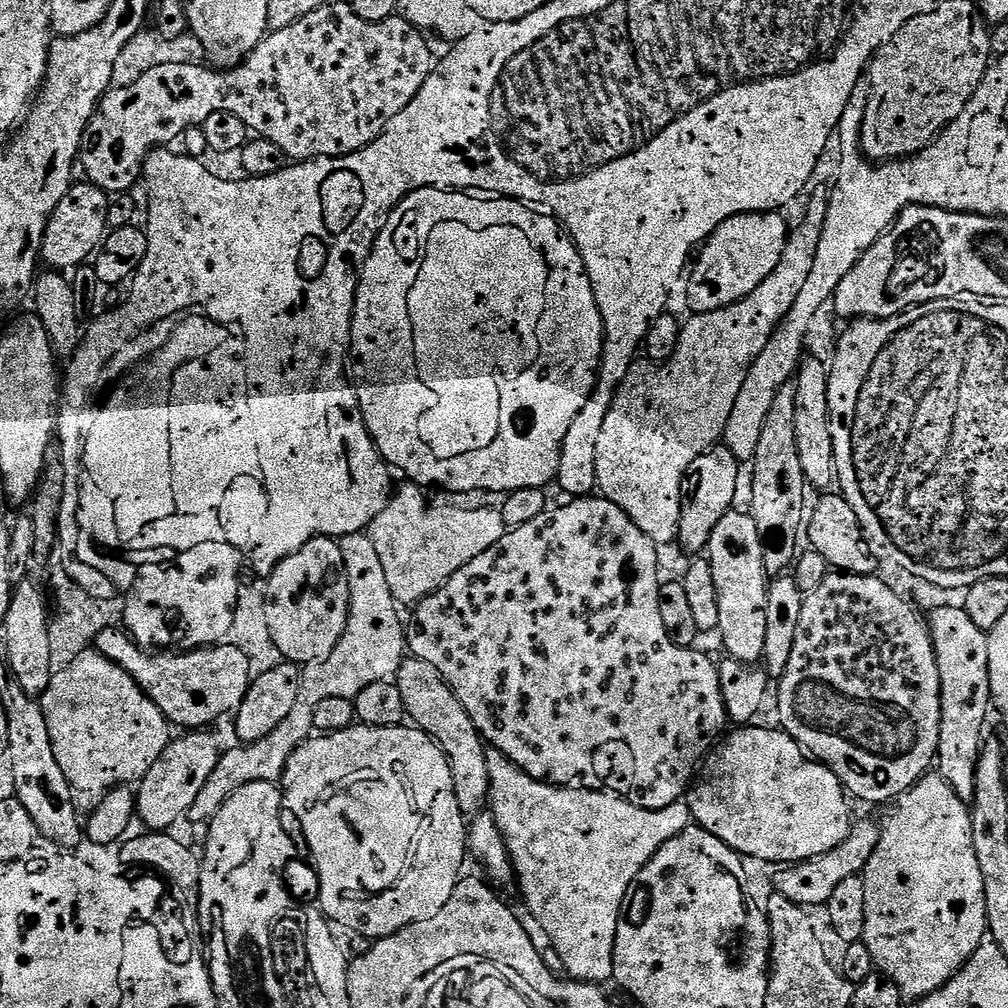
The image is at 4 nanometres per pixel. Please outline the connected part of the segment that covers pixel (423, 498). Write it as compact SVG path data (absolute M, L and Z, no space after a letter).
M412 488L393 495L386 509L370 525L370 534L382 554L382 560L386 562L388 576L404 602L419 602L432 595L459 568L495 548L506 535L503 511L493 509L479 518L475 512L466 513L463 509L449 509L442 502L430 502L427 494Z

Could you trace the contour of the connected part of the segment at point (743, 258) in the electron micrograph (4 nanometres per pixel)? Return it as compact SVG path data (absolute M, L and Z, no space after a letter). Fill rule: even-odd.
M779 211L771 212L743 212L740 216L732 216L722 221L711 236L704 241L690 268L688 280L688 300L692 303L691 311L699 314L722 310L742 298L746 298L769 274L778 266L780 259L784 257L784 247L788 245L790 224L780 217Z

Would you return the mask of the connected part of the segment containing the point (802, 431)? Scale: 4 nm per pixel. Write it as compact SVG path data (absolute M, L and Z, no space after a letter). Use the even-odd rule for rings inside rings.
M807 355L800 363L796 376L798 413L796 429L799 434L799 452L803 470L809 483L819 491L827 491L836 480L836 462L834 460L834 440L830 422L829 365L818 358Z

